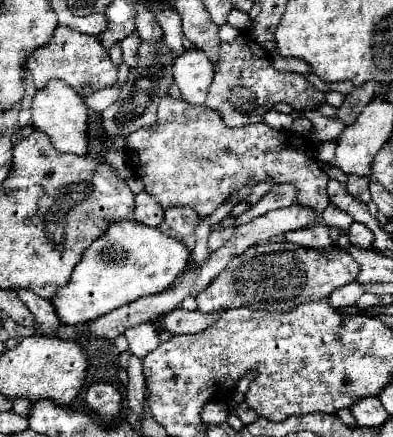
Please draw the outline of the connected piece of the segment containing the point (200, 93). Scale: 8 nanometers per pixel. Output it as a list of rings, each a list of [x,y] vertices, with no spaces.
[[[201,49],[187,51],[173,63],[173,81],[177,83],[183,99],[191,105],[203,105],[209,85],[213,81],[213,63]]]

